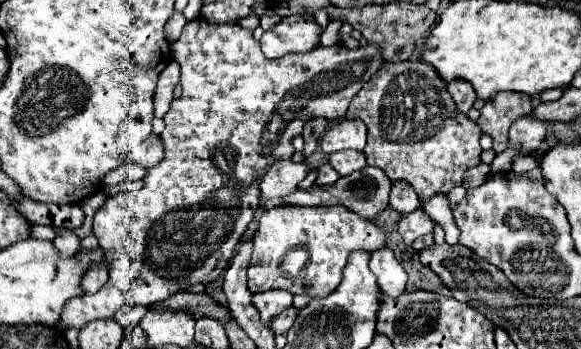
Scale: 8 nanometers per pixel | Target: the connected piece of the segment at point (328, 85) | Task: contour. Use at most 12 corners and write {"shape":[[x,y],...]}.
{"shape":[[190,20],[164,158],[94,216],[108,282],[56,328],[214,282],[258,178],[378,46],[268,60]]}

